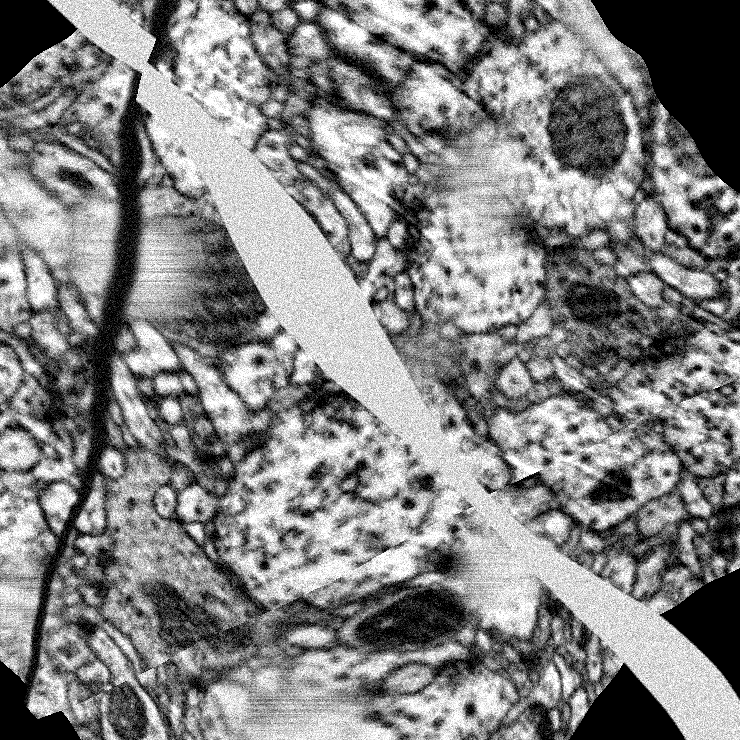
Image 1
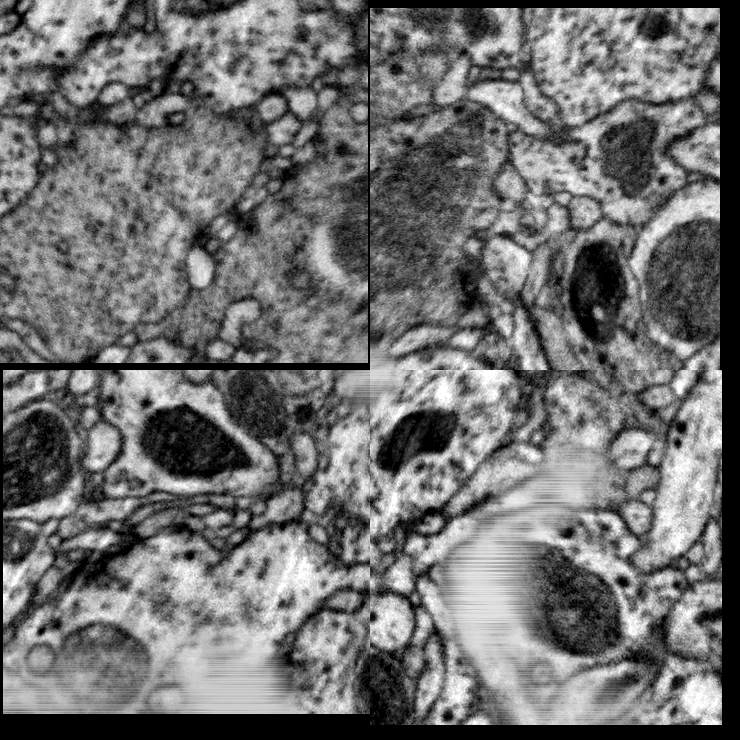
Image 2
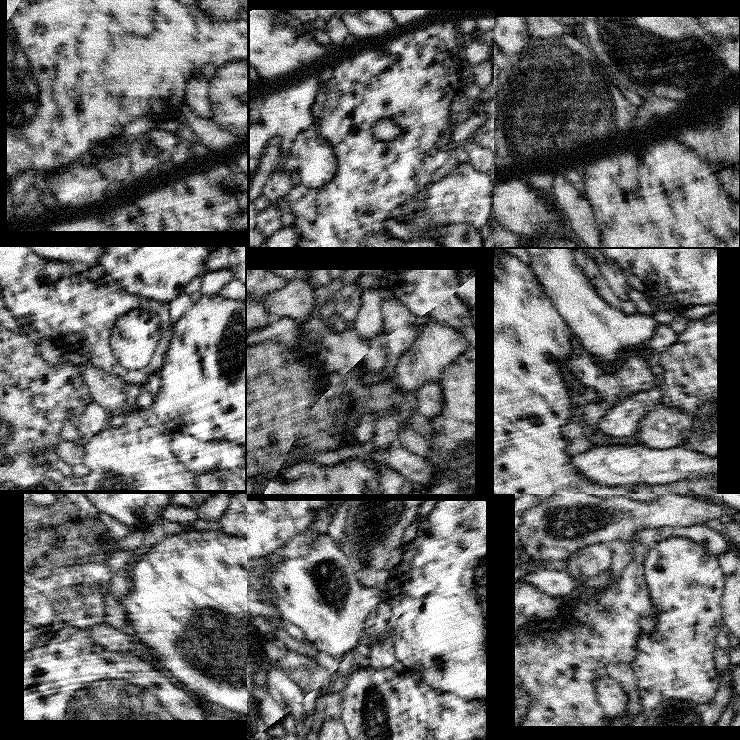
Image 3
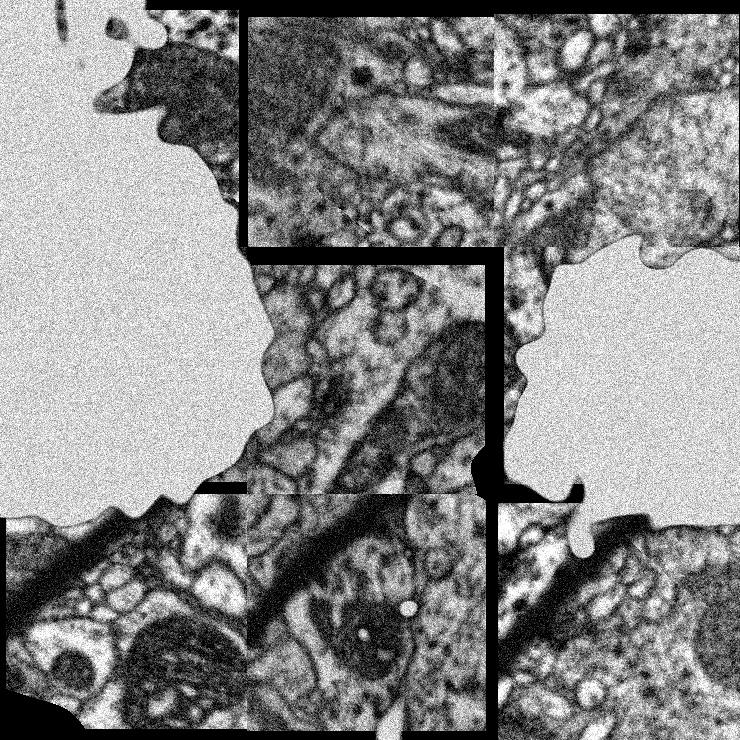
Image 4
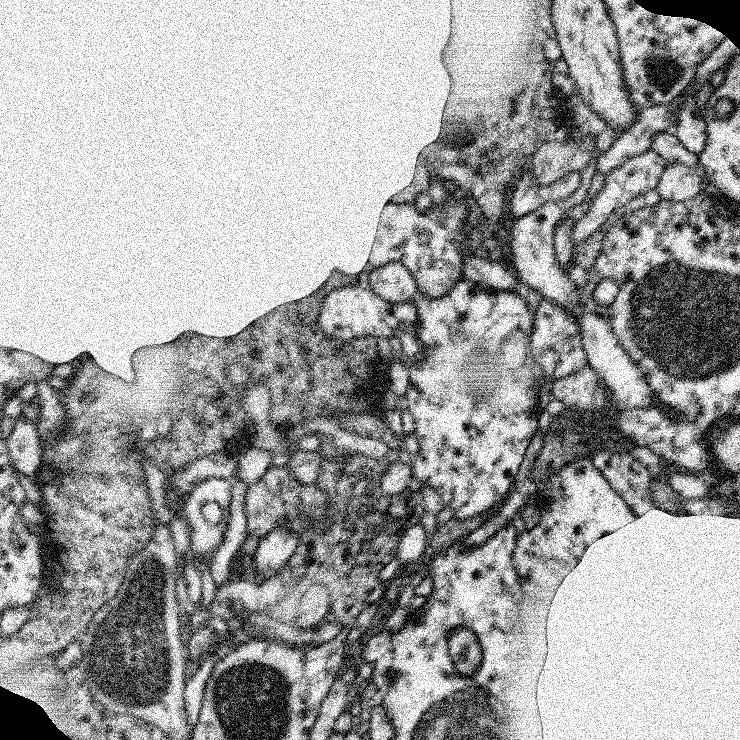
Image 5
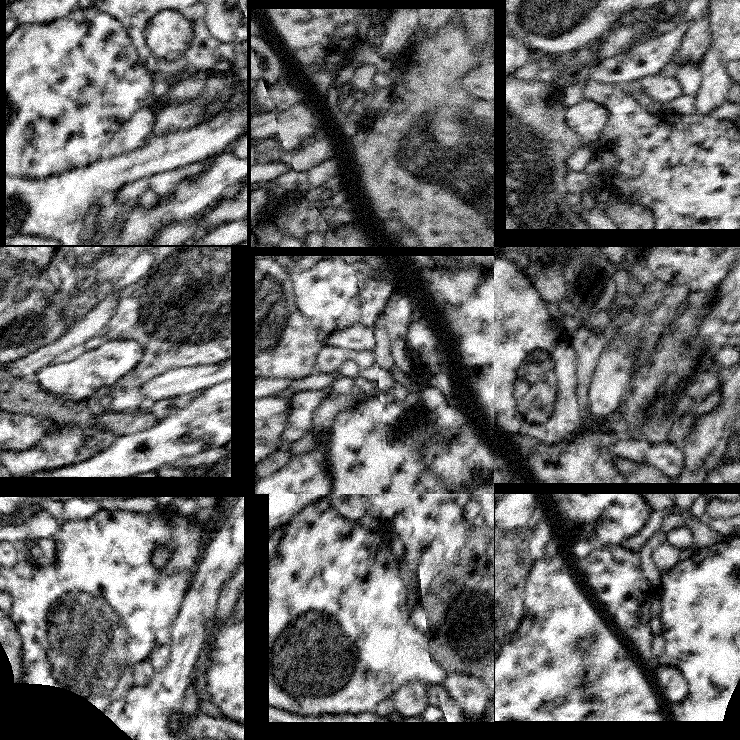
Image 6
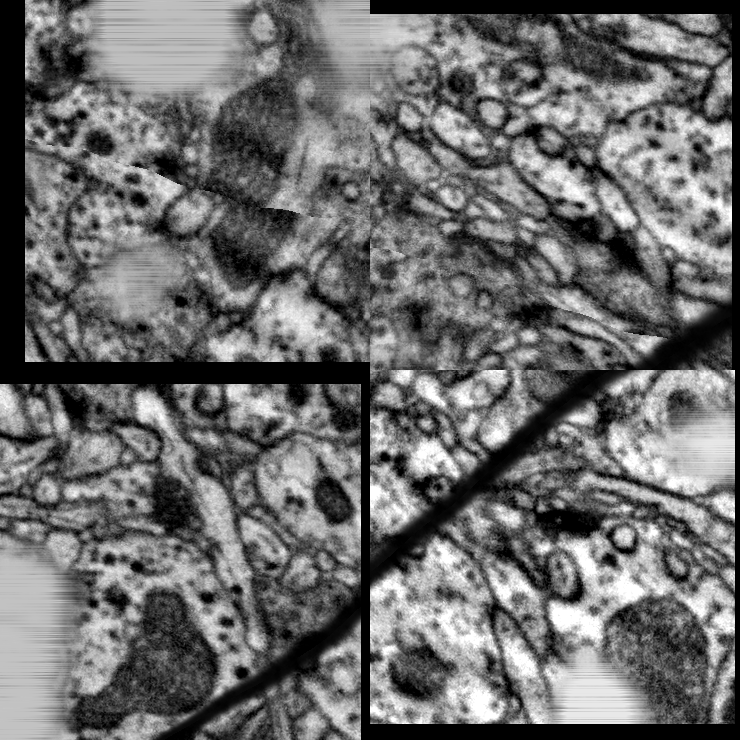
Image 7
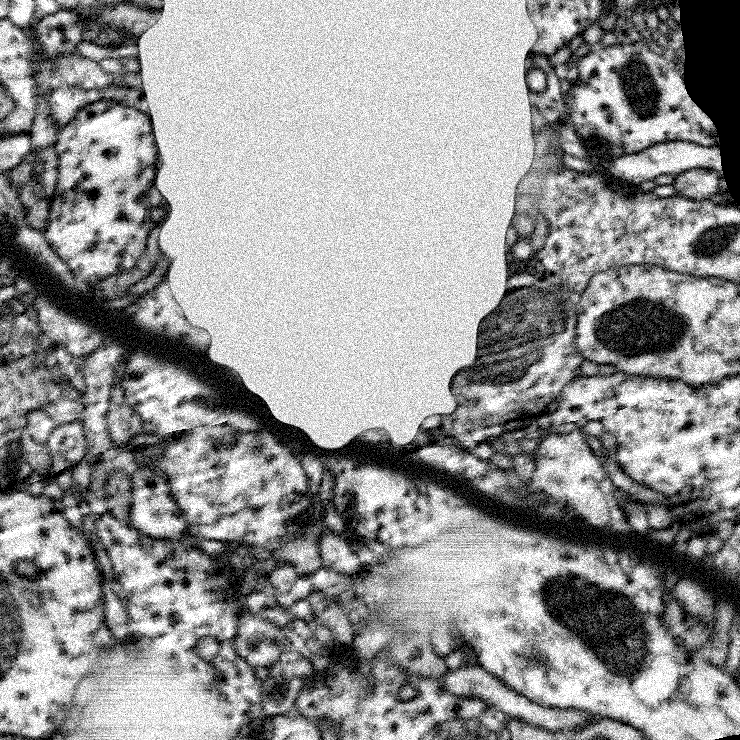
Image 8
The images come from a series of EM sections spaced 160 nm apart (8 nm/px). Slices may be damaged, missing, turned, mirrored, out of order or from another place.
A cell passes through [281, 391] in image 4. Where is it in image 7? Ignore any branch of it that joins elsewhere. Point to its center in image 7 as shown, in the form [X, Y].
[612, 198]

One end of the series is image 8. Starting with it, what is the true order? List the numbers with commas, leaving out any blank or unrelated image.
8, 3, 1, 6, 7, 5, 4, 2

